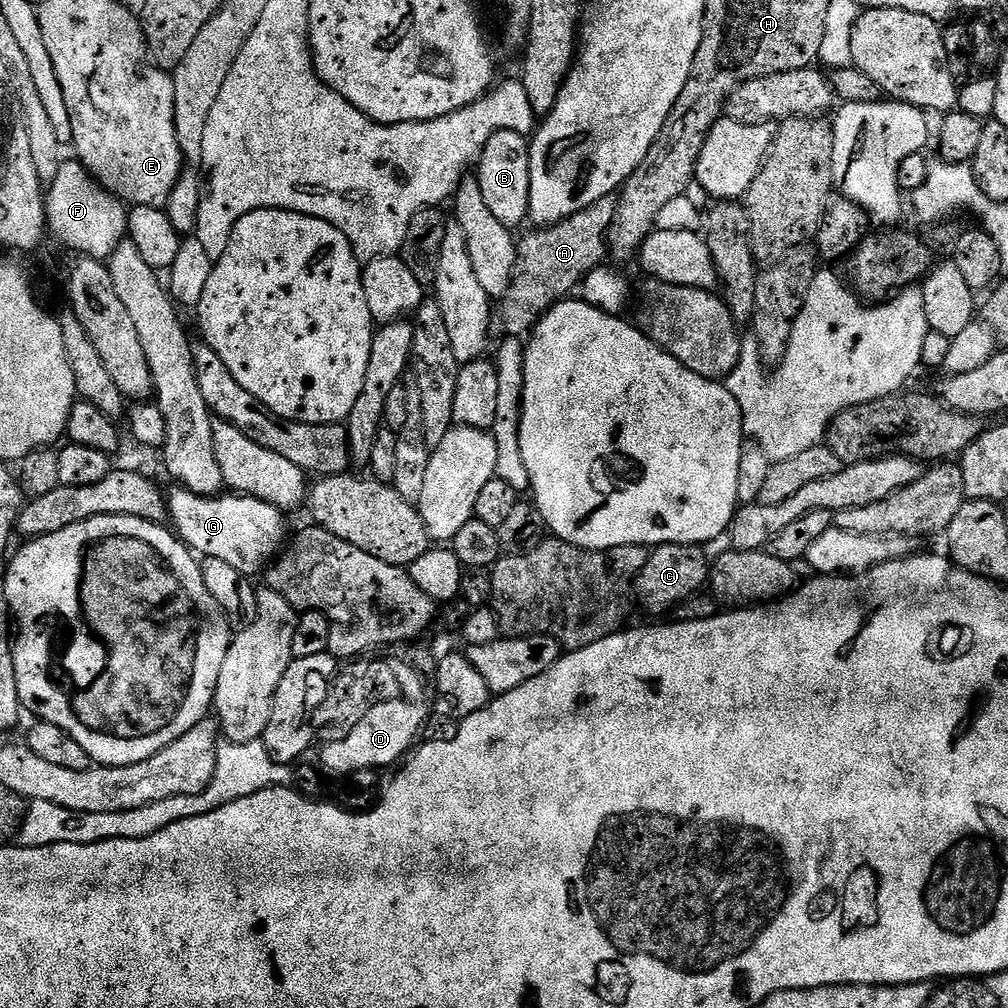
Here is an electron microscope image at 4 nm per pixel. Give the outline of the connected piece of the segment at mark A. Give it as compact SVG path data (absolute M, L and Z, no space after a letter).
M605 198L588 208L575 212L561 224L532 230L524 241L515 245L516 264L512 267L512 282L504 295L499 297L494 315L490 320L493 333L504 336L523 337L536 327L545 312L553 304L565 299L572 287L579 285L593 268L601 265L608 252L608 227L612 225L612 213L616 210L616 200Z

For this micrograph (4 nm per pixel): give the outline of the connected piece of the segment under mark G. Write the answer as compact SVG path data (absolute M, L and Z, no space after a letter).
M176 490L172 506L170 502L170 520L171 516L181 538L200 558L226 562L226 566L244 578L255 572L263 573L280 556L286 544L285 513L252 496L221 494L203 498L186 490Z

